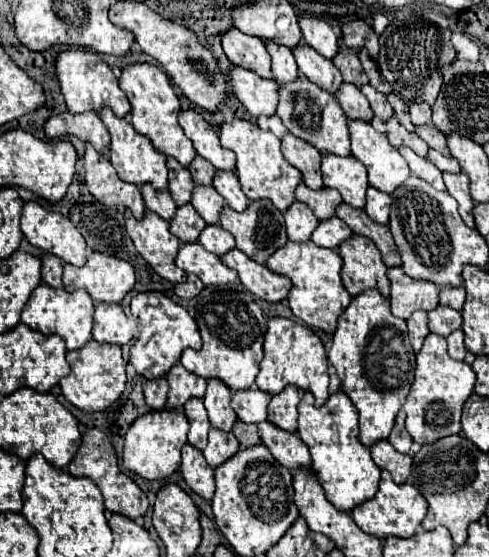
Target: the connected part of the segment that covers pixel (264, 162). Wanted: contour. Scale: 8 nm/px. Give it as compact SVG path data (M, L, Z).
M236 118L232 124L222 124L220 144L236 154L236 172L248 200L272 200L280 212L292 206L294 190L302 182L302 172L286 162L280 152L280 140L270 130L260 130L256 124Z

